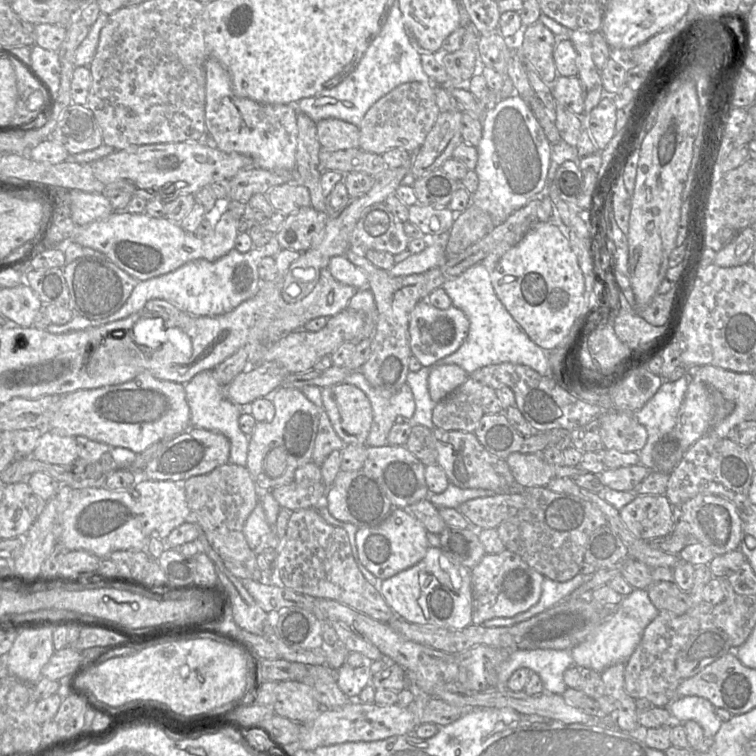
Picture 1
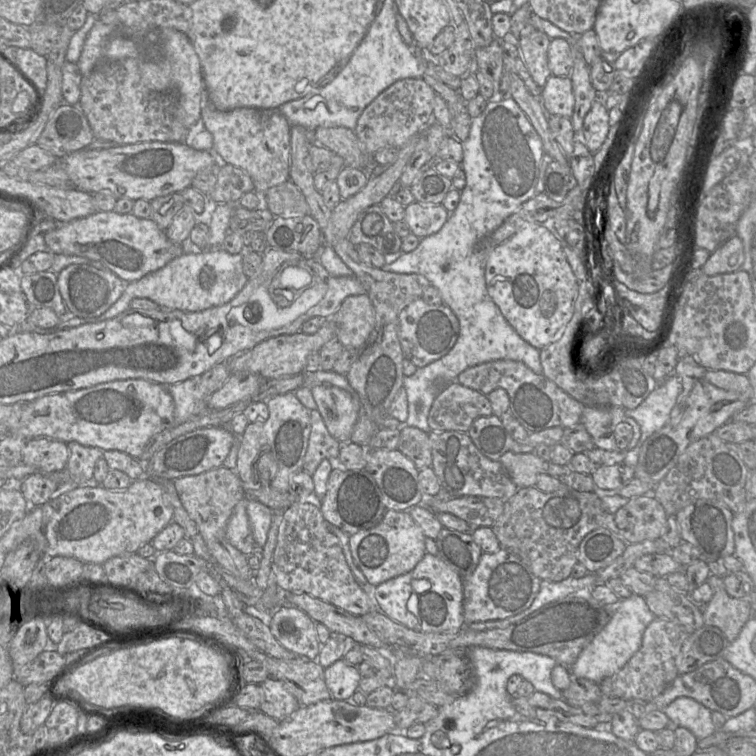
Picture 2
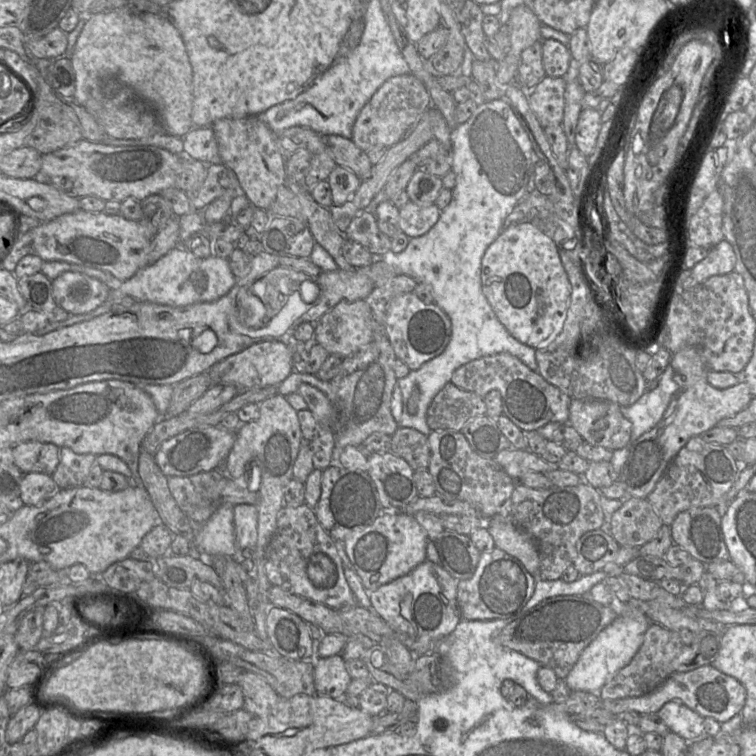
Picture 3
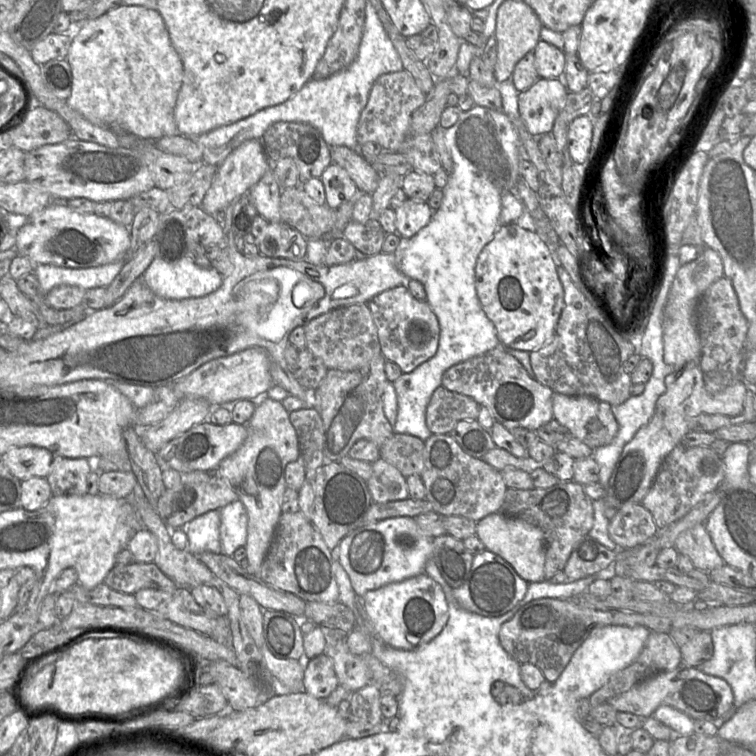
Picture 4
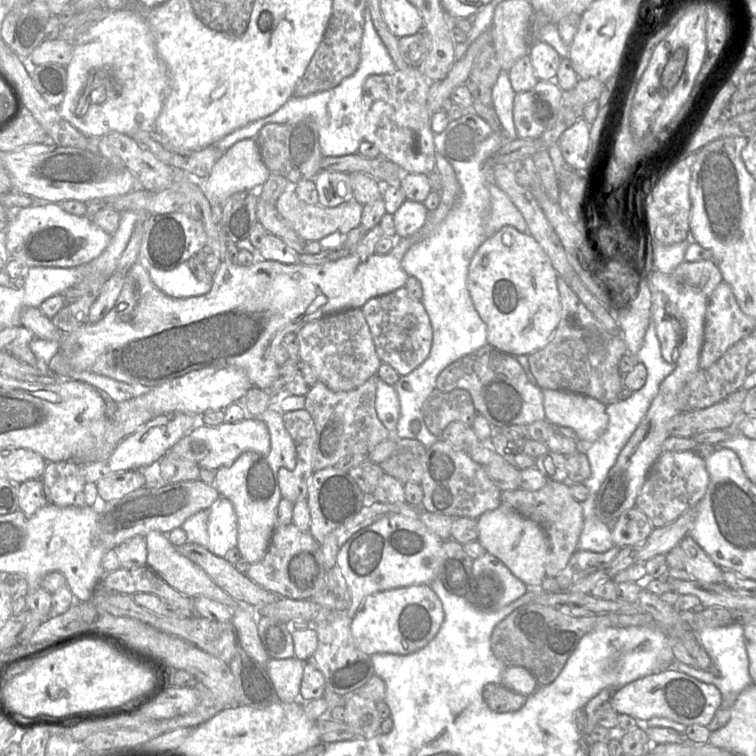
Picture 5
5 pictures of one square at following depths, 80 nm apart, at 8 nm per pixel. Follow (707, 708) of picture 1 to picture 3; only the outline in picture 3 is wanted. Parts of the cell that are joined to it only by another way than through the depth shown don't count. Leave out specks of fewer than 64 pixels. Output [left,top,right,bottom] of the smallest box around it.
[657,702,705,741]

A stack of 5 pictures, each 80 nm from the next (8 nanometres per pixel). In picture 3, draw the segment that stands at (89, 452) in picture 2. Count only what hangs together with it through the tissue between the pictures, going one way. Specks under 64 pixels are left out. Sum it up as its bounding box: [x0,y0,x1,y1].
[52,447,96,489]

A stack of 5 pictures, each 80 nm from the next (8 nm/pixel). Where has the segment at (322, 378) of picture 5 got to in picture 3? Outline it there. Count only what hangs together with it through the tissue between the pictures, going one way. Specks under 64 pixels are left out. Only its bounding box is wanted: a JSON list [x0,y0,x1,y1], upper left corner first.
[314,300,373,356]

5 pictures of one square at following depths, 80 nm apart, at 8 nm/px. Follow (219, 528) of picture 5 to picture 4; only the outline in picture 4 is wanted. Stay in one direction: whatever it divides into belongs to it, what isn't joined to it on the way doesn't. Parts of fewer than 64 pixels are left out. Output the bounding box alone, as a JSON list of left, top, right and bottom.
[220,500,248,556]

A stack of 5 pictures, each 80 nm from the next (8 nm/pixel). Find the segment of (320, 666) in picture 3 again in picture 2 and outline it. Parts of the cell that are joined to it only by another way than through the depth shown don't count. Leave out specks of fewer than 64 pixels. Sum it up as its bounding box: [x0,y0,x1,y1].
[324,660,361,700]

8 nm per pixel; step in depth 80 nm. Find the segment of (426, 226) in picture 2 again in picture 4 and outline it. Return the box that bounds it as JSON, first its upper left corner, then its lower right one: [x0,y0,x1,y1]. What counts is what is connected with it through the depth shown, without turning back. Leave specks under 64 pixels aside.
[395,198,434,238]

